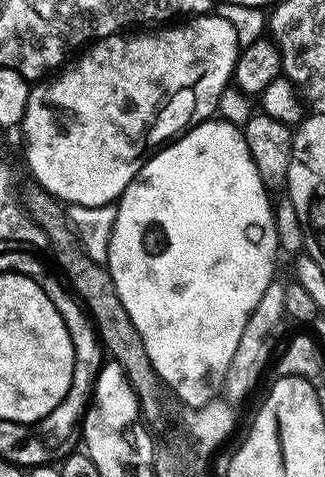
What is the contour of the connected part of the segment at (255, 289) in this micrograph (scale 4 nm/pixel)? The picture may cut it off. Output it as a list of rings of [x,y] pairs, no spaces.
[[[211,118],[185,129],[177,138],[159,147],[143,163],[138,177],[123,190],[116,201],[116,222],[112,226],[110,249],[106,259],[110,277],[116,286],[120,302],[124,302],[124,310],[128,310],[132,326],[136,326],[144,342],[144,350],[148,350],[154,373],[165,387],[167,384],[183,400],[185,407],[203,407],[223,391],[226,371],[232,362],[232,354],[236,354],[236,346],[240,346],[244,326],[248,326],[248,318],[252,310],[256,310],[256,302],[260,302],[264,290],[268,290],[268,286],[275,283],[274,263],[277,262],[278,256],[280,257],[280,249],[274,225],[274,208],[270,199],[271,193],[262,185],[260,170],[256,170],[256,162],[252,162],[245,131],[239,125],[229,124],[224,119]]]

